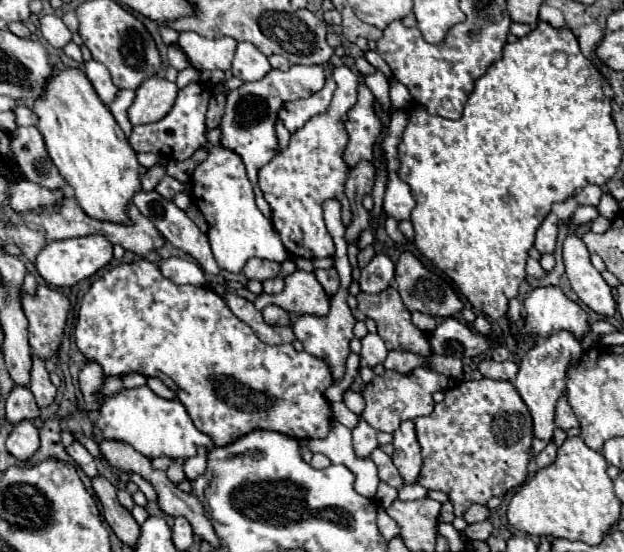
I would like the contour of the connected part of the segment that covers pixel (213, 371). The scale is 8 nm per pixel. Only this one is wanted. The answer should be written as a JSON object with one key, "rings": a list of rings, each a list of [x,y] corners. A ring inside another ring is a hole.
{"rings":[[[141,259],[117,265],[91,285],[79,305],[75,339],[77,347],[103,367],[105,377],[131,373],[135,365],[139,371],[157,369],[171,377],[179,389],[189,393],[189,403],[183,405],[195,427],[209,435],[217,447],[225,447],[257,429],[277,431],[293,439],[323,439],[331,431],[333,411],[325,399],[325,389],[333,383],[333,375],[325,359],[295,351],[291,343],[267,345],[259,341],[255,331],[235,317],[215,291],[177,285],[165,279],[151,261]]]}

